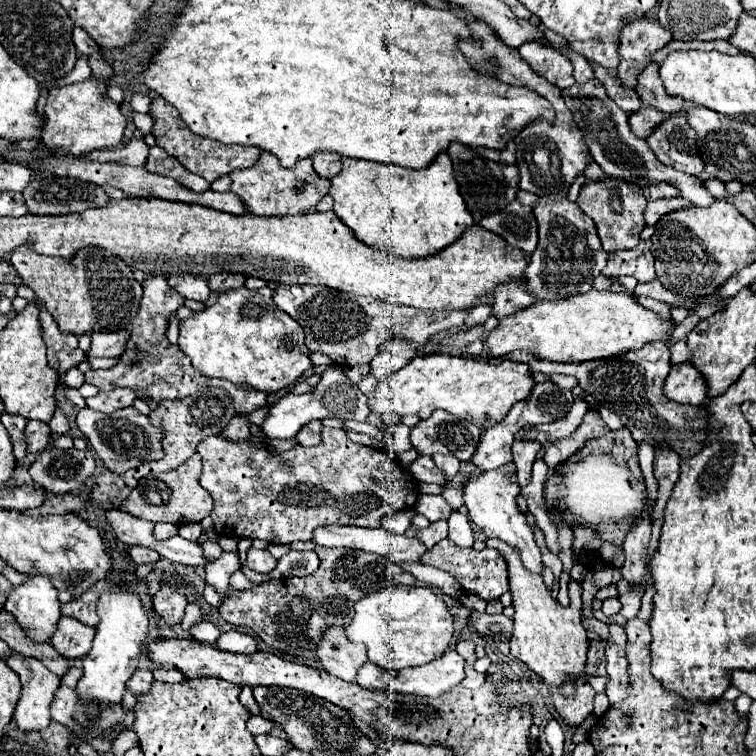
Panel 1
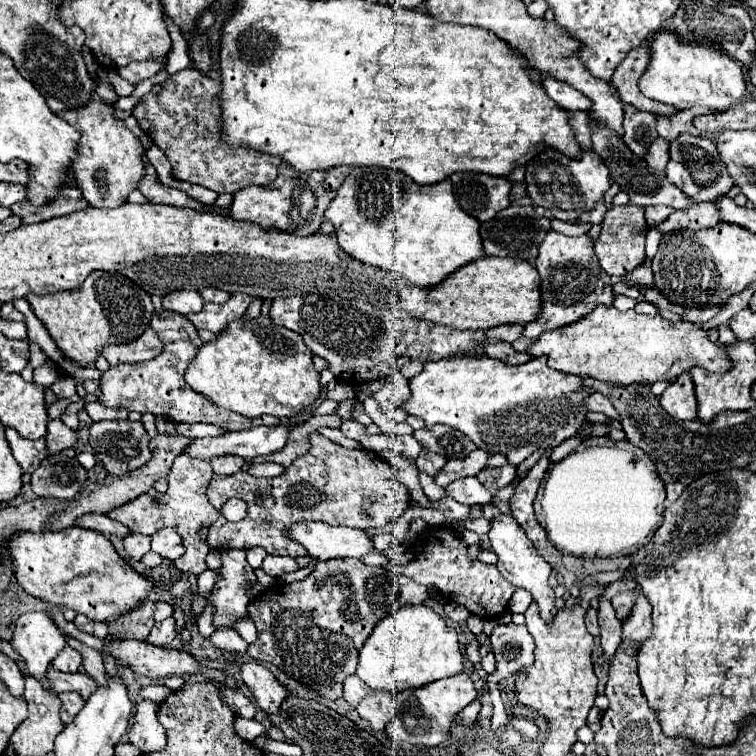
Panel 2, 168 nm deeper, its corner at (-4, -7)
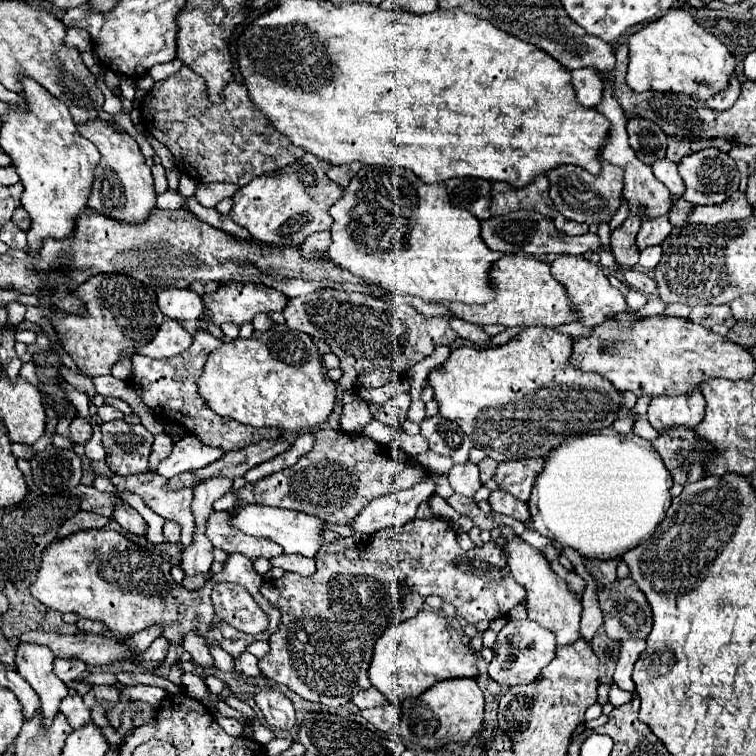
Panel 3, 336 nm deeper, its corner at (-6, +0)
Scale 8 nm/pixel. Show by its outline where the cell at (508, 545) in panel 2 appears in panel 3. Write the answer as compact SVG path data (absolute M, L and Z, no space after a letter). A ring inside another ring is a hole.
M513 537L505 543L505 551L507 551L507 563L509 563L509 571L515 577L515 581L519 581L525 589L527 589L527 599L525 599L525 607L527 607L527 617L537 621L541 627L553 631L557 635L557 645L571 645L579 639L579 619L581 619L581 603L579 599L569 593L567 583L551 569L549 561L545 559L545 555L531 547L529 543L525 543L519 537Z

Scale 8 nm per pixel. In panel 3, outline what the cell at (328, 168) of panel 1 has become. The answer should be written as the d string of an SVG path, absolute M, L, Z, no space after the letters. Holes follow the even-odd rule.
M351 163L351 165L339 165L339 167L329 167L327 175L331 181L335 181L341 187L347 187L351 177L361 169L361 163Z

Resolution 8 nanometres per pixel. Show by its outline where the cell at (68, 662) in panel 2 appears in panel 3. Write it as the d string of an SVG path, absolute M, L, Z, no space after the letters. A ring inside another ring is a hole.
M55 659L55 673L65 683L81 679L85 669L87 667L85 667L85 663L81 659Z

